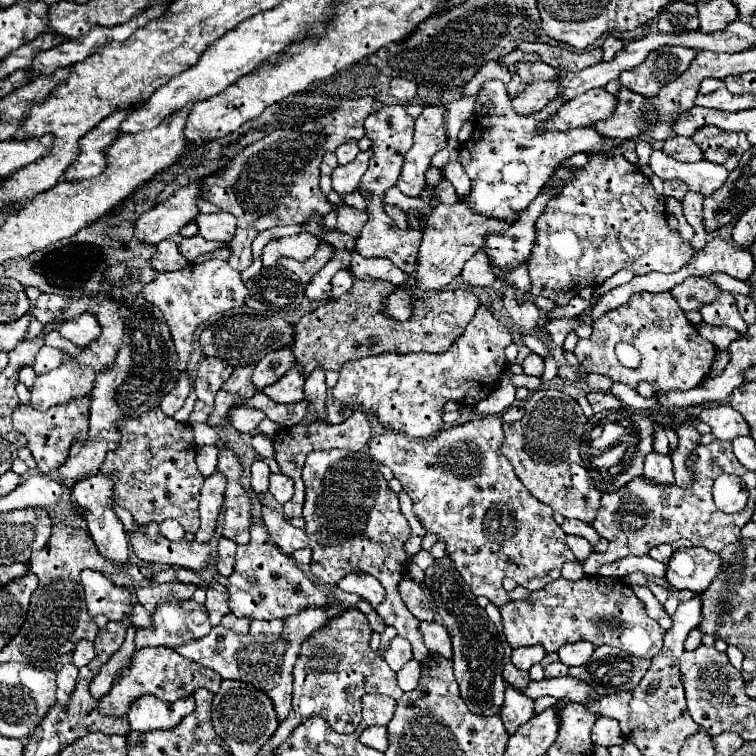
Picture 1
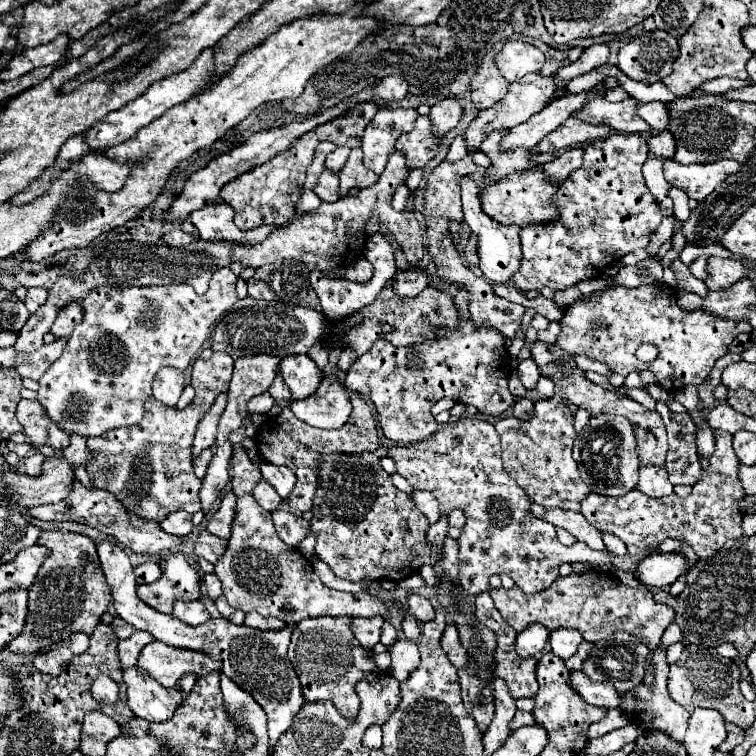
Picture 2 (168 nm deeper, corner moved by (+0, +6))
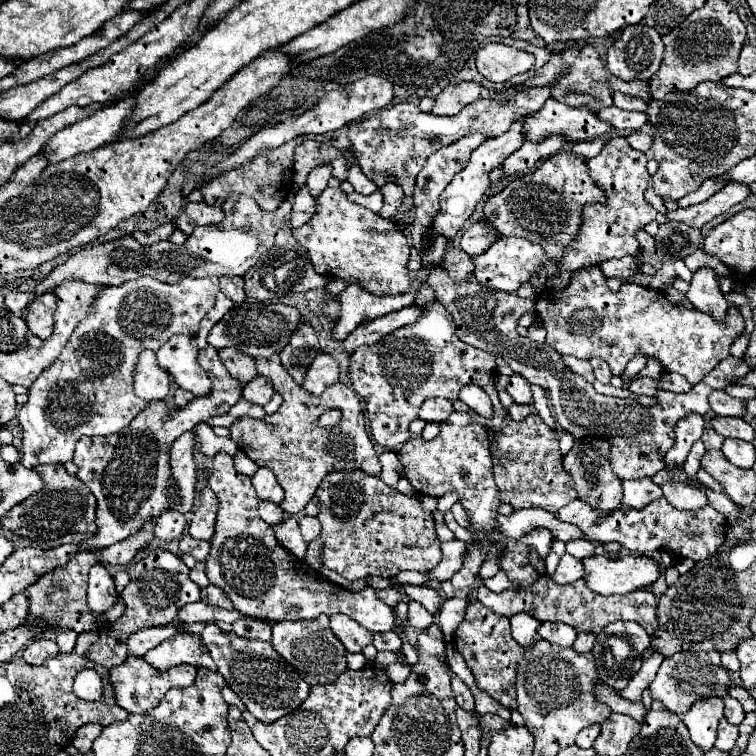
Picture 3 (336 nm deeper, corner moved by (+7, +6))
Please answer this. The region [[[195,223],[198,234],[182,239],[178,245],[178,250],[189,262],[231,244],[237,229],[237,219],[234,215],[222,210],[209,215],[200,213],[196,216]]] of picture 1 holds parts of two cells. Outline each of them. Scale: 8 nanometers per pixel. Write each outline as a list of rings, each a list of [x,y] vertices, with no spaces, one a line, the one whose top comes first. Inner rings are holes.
[[[220,210],[218,213],[198,214],[195,219],[198,234],[207,241],[229,245],[237,229],[237,219],[234,215]]]
[[[200,234],[194,237],[184,238],[178,245],[178,250],[182,253],[183,257],[189,262],[192,262],[196,257],[213,253],[216,249],[226,246],[225,244],[217,243],[217,241],[207,241]]]

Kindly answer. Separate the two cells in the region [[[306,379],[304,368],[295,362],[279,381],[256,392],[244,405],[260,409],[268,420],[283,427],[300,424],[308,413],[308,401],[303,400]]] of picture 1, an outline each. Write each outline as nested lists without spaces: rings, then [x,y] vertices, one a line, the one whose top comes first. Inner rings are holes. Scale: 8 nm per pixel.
[[[295,362],[286,374],[276,381],[271,387],[263,389],[263,392],[275,401],[275,403],[288,405],[298,403],[304,399],[304,382],[307,379],[304,368]]]
[[[263,391],[256,392],[253,397],[244,402],[244,405],[260,409],[266,414],[268,420],[283,425],[283,427],[300,424],[308,413],[308,401],[302,400],[298,403],[283,405],[272,401]]]

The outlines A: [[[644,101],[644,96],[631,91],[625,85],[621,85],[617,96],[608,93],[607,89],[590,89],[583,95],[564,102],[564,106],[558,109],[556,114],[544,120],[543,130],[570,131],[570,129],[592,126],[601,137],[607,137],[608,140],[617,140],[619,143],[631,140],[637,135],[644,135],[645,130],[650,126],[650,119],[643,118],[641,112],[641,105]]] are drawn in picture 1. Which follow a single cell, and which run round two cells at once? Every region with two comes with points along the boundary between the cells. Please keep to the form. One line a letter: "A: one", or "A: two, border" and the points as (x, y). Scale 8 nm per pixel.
A: two, border (617, 96), (611, 113), (602, 120), (596, 120), (590, 125)

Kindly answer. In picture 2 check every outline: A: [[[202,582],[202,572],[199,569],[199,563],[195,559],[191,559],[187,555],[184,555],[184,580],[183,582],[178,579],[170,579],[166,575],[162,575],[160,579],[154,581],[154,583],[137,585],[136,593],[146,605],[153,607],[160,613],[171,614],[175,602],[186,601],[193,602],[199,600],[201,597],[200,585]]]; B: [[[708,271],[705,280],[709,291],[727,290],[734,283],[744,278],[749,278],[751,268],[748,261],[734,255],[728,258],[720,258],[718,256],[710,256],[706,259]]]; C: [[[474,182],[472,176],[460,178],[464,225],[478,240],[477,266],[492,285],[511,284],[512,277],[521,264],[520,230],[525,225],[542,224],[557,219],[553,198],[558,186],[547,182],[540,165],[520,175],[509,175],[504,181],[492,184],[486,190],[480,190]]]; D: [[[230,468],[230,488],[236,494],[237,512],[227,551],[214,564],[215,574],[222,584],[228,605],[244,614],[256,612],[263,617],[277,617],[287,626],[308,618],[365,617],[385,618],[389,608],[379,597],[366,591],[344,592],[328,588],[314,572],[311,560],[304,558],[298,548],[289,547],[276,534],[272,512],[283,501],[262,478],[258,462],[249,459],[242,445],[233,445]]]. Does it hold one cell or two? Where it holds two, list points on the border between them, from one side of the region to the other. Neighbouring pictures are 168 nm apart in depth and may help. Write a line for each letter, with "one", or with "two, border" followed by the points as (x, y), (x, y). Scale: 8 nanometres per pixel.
A: one
B: one
C: two, border (481, 190), (478, 194), (479, 204), (491, 218), (504, 224), (515, 223), (520, 228)
D: two, border (261, 477), (251, 491), (251, 495), (264, 509), (270, 512)

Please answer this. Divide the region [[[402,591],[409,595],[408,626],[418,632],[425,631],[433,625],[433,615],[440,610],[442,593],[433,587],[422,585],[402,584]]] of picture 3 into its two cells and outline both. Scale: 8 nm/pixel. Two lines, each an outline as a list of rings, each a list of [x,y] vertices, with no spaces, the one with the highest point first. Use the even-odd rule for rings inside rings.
[[[402,584],[402,591],[409,595],[411,600],[417,601],[427,609],[429,614],[437,614],[442,604],[442,593],[440,590],[433,589],[433,587],[422,585]]]
[[[411,600],[411,602],[408,603],[408,606],[407,621],[410,629],[421,632],[429,629],[429,627],[434,624],[434,614],[429,614],[423,605],[417,603],[415,600]]]

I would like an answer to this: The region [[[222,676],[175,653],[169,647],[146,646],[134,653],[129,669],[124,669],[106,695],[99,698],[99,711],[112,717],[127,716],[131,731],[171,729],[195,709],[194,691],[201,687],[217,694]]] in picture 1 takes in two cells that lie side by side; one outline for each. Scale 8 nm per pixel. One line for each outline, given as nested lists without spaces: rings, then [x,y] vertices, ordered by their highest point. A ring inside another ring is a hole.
[[[146,646],[134,653],[130,668],[118,674],[110,692],[99,698],[99,711],[112,717],[127,716],[129,705],[140,695],[152,695],[173,703],[194,694],[194,691],[201,687],[208,689],[212,694],[217,694],[221,683],[222,676],[216,671],[181,657],[173,648]]]
[[[193,694],[173,701],[173,703],[152,695],[140,695],[129,705],[127,719],[131,731],[135,732],[171,729],[194,709]]]

